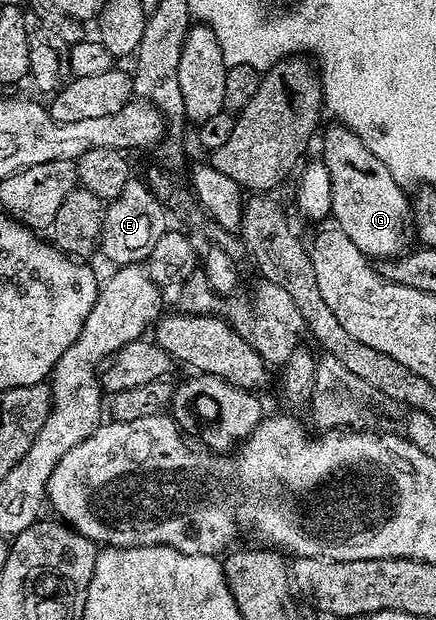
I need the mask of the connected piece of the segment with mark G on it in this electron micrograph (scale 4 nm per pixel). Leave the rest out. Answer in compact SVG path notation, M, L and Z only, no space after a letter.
M334 124L323 134L323 154L321 160L329 172L331 181L331 213L335 218L334 225L361 252L372 260L386 260L404 253L407 242L407 230L409 234L409 219L413 214L413 206L403 195L404 187L369 152L367 145L348 128L346 124Z

